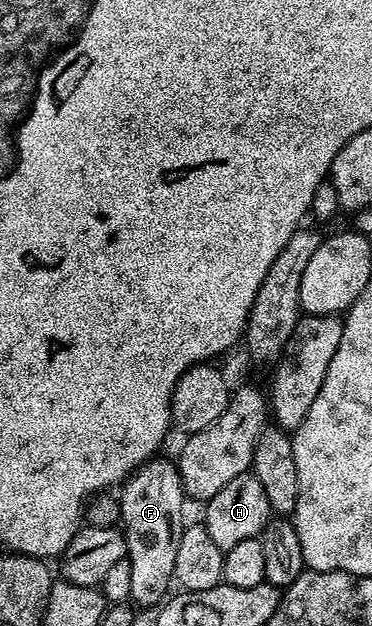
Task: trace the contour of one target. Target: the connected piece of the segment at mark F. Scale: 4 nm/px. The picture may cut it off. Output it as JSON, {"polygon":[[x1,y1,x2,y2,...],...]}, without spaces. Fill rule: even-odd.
{"polygon":[[158,458,146,459,126,477,120,488,122,496,118,500,120,524,126,537,126,559,132,566,130,600,135,605,157,605,167,595,166,587,174,580,178,535,184,527,184,493,177,463,173,459,156,459]]}

